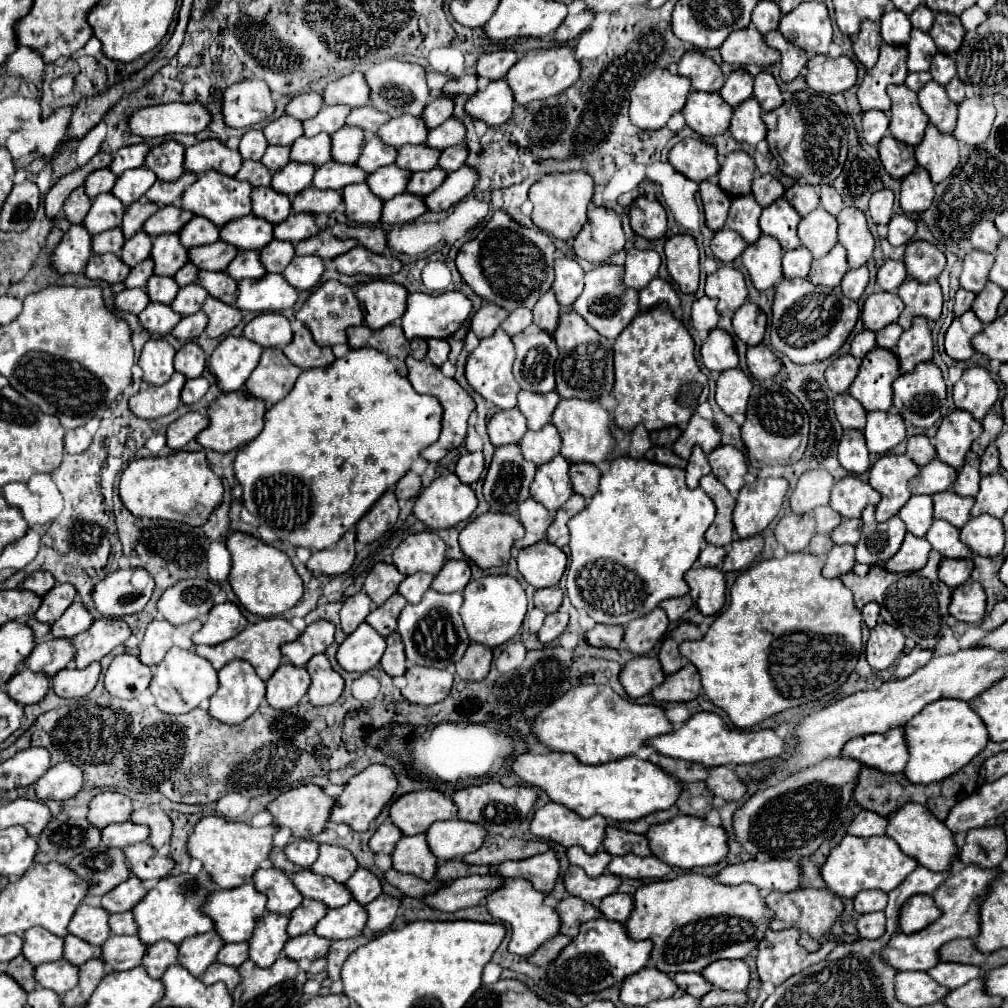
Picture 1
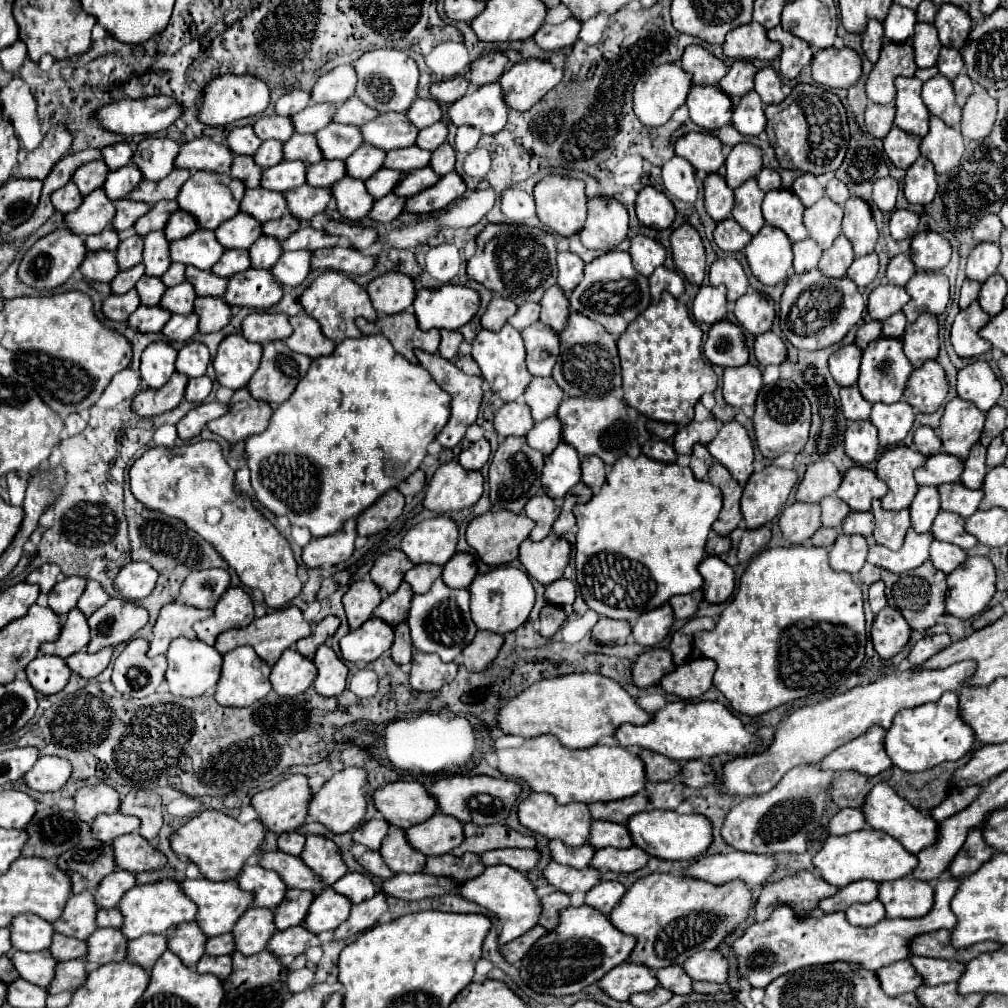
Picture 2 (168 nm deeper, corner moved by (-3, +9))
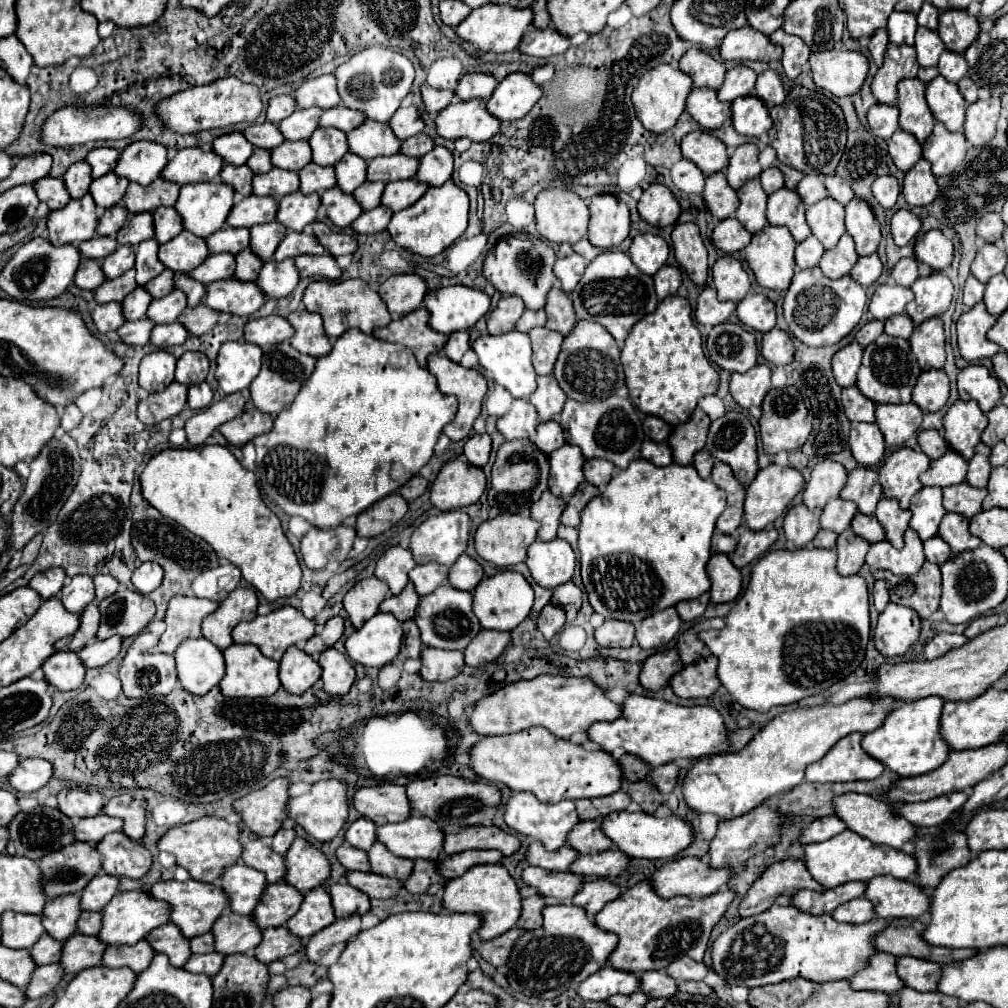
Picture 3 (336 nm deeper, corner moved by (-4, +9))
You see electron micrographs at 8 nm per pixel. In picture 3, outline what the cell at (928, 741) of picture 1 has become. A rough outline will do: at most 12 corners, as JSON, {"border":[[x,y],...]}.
{"border":[[943,699],[897,705],[861,747],[899,777],[945,763]]}

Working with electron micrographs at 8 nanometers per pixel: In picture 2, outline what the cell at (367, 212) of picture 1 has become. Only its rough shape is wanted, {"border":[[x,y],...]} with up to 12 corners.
{"border":[[348,175],[332,185],[340,215],[364,219],[374,205],[364,181]]}

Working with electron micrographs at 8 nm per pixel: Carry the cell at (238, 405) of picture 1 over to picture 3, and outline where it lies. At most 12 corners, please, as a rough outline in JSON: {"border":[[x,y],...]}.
{"border":[[243,413],[219,431],[233,447],[269,433],[267,413]]}

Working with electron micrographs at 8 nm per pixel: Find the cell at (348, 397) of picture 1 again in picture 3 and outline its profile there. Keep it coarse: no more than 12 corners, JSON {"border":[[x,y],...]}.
{"border":[[347,329],[273,431],[263,491],[337,527],[457,413],[415,355]]}

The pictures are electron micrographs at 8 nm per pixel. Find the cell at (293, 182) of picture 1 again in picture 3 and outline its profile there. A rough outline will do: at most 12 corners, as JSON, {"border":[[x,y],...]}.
{"border":[[273,167],[253,177],[253,195],[281,199],[299,189],[299,175]]}

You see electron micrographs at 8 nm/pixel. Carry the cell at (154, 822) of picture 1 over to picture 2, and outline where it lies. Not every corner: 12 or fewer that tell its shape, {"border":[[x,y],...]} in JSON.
{"border":[[146,791],[128,793],[122,813],[136,815],[140,835],[152,841],[162,827],[162,799]]}

